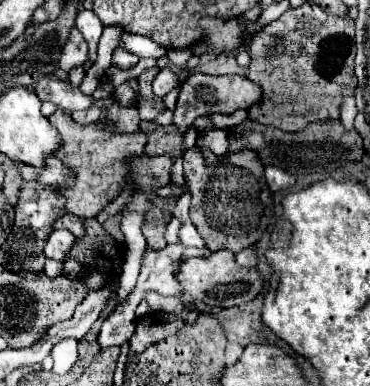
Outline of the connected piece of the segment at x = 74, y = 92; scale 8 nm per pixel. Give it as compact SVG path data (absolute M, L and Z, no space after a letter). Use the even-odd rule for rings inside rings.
M50 77L40 79L34 85L34 93L38 95L40 101L52 101L66 113L72 113L78 109L88 109L92 103L92 97L86 97L78 87L70 85L68 81L50 79Z

